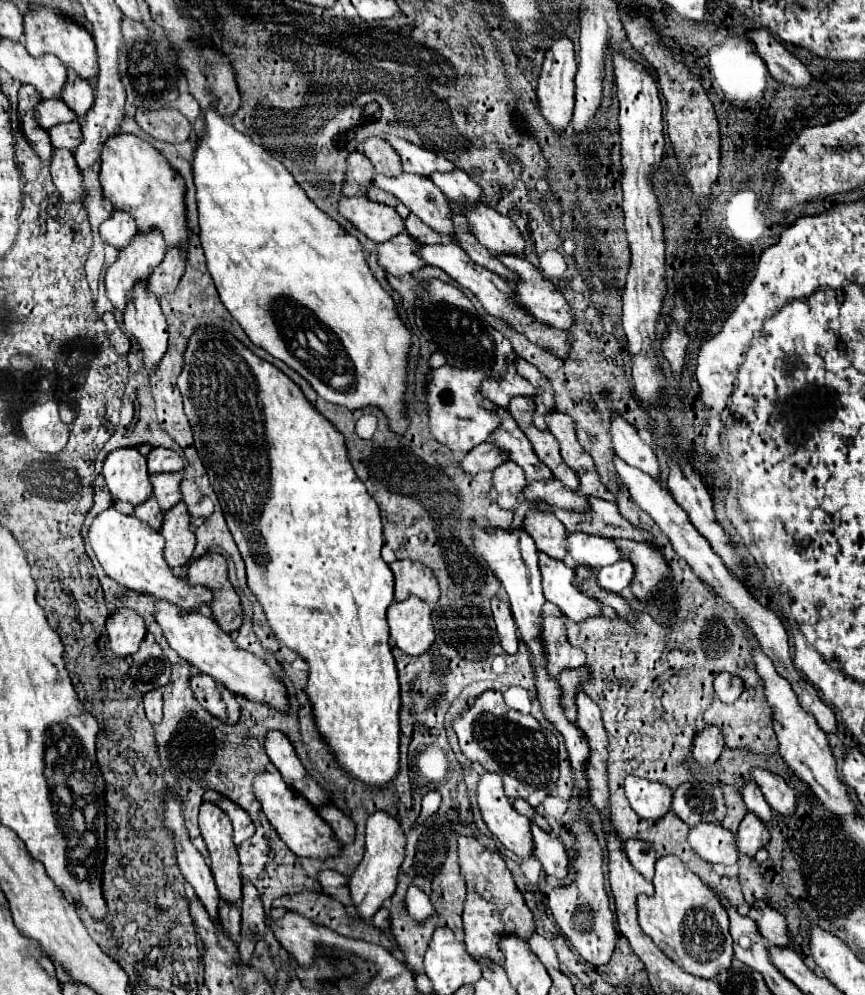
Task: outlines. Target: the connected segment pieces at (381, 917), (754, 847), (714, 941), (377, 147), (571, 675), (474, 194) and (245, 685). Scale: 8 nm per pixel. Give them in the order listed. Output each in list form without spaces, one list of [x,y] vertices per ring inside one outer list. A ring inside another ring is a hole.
[[[380,907],[372,917],[372,925],[378,929],[390,929],[390,913],[386,907]]]
[[[748,813],[742,819],[734,837],[736,837],[738,853],[748,857],[754,857],[770,841],[770,833],[766,825],[762,825],[762,821],[758,821],[758,817],[754,817],[752,813]]]
[[[660,857],[656,861],[654,895],[638,897],[638,923],[666,957],[686,973],[702,979],[714,979],[720,969],[728,969],[734,957],[732,937],[728,933],[728,915],[716,893],[686,869],[678,857]]]
[[[368,137],[362,145],[364,155],[372,161],[378,173],[400,173],[402,163],[400,157],[390,149],[390,145],[382,137]]]
[[[586,667],[582,669],[568,669],[564,673],[558,675],[558,685],[560,685],[560,691],[562,691],[562,709],[564,709],[564,715],[568,721],[574,723],[574,717],[576,717],[576,709],[574,709],[574,693],[580,689],[580,683],[586,681]]]
[[[454,169],[454,171],[448,171],[448,173],[432,173],[430,181],[446,197],[462,201],[462,203],[478,201],[482,197],[482,189],[462,169]]]
[[[158,599],[154,603],[154,619],[162,627],[162,633],[168,641],[168,645],[180,657],[184,657],[192,667],[196,667],[200,673],[210,675],[216,683],[222,683],[232,693],[238,693],[250,701],[268,703],[268,705],[274,705],[276,709],[282,709],[282,711],[288,709],[286,689],[272,675],[270,667],[262,659],[258,659],[256,655],[236,647],[236,643],[230,639],[230,635],[224,633],[212,617],[206,617],[198,611],[188,613],[170,601]]]

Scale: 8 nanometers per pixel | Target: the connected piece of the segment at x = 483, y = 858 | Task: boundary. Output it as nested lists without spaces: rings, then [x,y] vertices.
[[[458,837],[458,865],[466,883],[466,901],[462,911],[464,921],[464,943],[470,955],[488,957],[494,963],[500,961],[498,941],[502,935],[516,935],[522,941],[528,941],[536,931],[534,915],[524,903],[522,893],[518,891],[512,873],[508,871],[502,855],[488,849],[474,837]]]

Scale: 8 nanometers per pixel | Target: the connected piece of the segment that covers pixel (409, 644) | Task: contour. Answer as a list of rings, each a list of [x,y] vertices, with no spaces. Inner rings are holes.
[[[408,597],[408,601],[394,601],[388,611],[390,637],[396,647],[406,655],[422,655],[434,643],[434,627],[430,605],[418,597]]]

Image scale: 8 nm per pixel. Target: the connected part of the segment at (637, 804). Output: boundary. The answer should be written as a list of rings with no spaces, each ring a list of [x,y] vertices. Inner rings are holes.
[[[628,775],[626,777],[626,797],[638,817],[660,819],[670,809],[672,789],[662,783],[654,783],[654,781]]]

